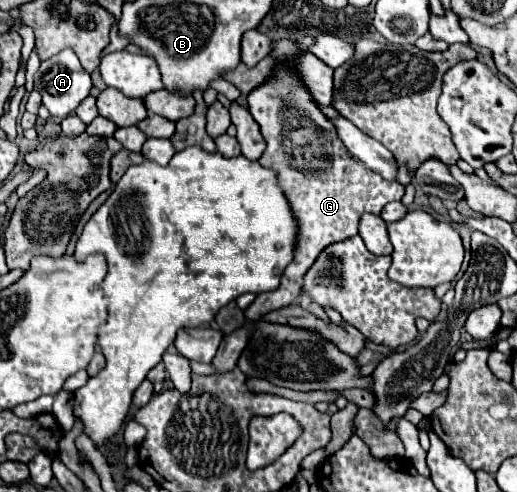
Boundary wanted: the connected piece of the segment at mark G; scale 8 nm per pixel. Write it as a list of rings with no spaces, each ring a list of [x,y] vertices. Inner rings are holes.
[[[279,66],[275,76],[267,84],[255,88],[247,100],[249,112],[261,126],[261,134],[267,142],[259,164],[269,166],[277,172],[279,184],[283,192],[287,192],[287,200],[299,222],[299,238],[295,260],[287,266],[281,278],[281,286],[273,292],[259,294],[255,302],[245,310],[245,326],[223,338],[217,356],[213,358],[213,366],[219,372],[229,372],[237,366],[237,360],[247,346],[251,332],[255,332],[255,320],[261,320],[267,312],[273,312],[275,308],[285,308],[299,298],[307,268],[311,268],[311,264],[319,258],[319,252],[323,252],[327,244],[335,244],[339,240],[355,236],[361,214],[379,214],[385,204],[401,200],[405,192],[401,184],[383,180],[379,174],[367,170],[361,160],[355,160],[355,156],[351,156],[343,142],[339,142],[333,124],[317,108],[311,94],[303,88],[303,84],[289,68]],[[281,134],[295,134],[297,140],[291,140],[287,144],[283,142],[281,148]]]

